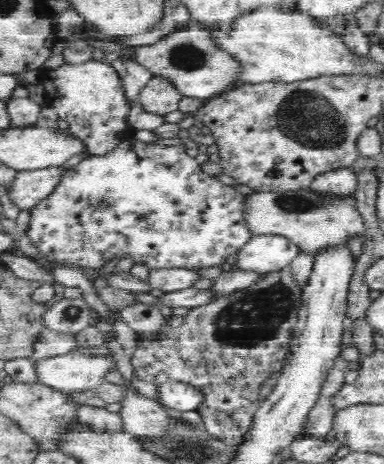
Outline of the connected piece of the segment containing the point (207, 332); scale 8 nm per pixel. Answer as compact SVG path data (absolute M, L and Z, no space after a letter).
M289 270L273 273L262 283L234 291L219 297L217 301L189 311L184 322L177 328L167 329L158 343L138 341L136 351L131 353L131 363L139 381L157 386L170 380L187 382L200 387L205 393L205 403L197 410L202 417L202 429L227 444L245 441L255 423L261 401L259 387L267 377L279 373L287 359L294 327L298 321L302 290L297 288Z

